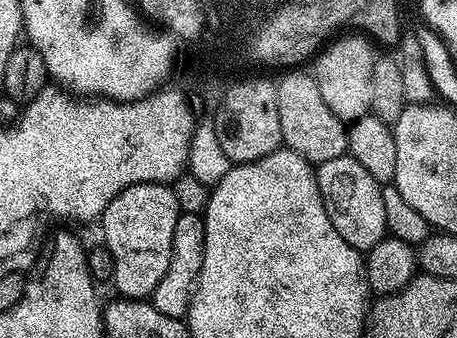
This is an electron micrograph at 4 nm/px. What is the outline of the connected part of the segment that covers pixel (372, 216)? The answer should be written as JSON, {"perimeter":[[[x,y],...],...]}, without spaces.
{"perimeter":[[[347,154],[338,158],[330,158],[330,162],[322,162],[315,169],[318,190],[322,194],[322,202],[326,206],[326,214],[330,214],[330,222],[350,246],[354,246],[361,254],[367,254],[371,248],[378,246],[388,236],[386,226],[386,209],[382,206],[382,185],[354,158]]]}

